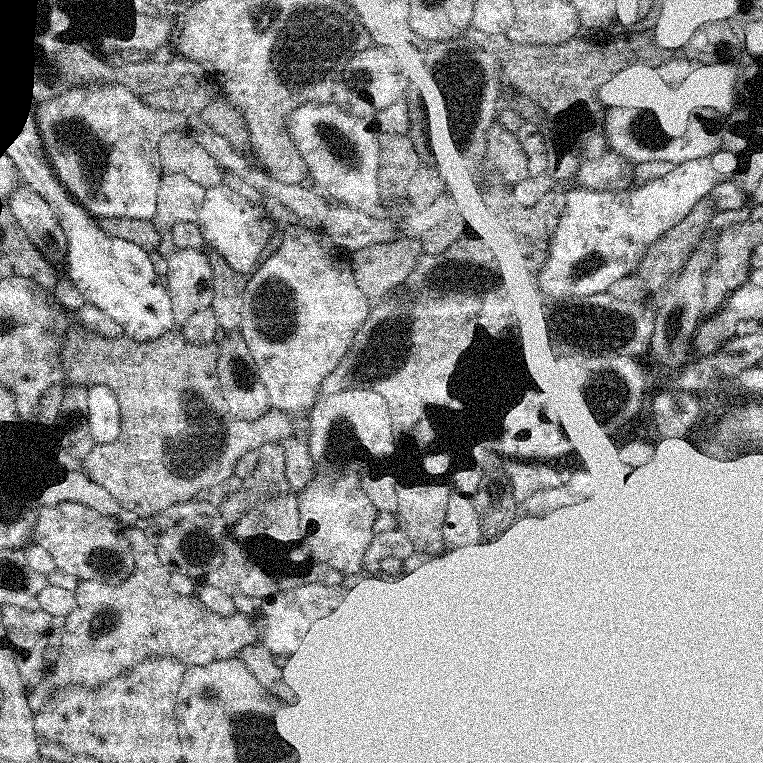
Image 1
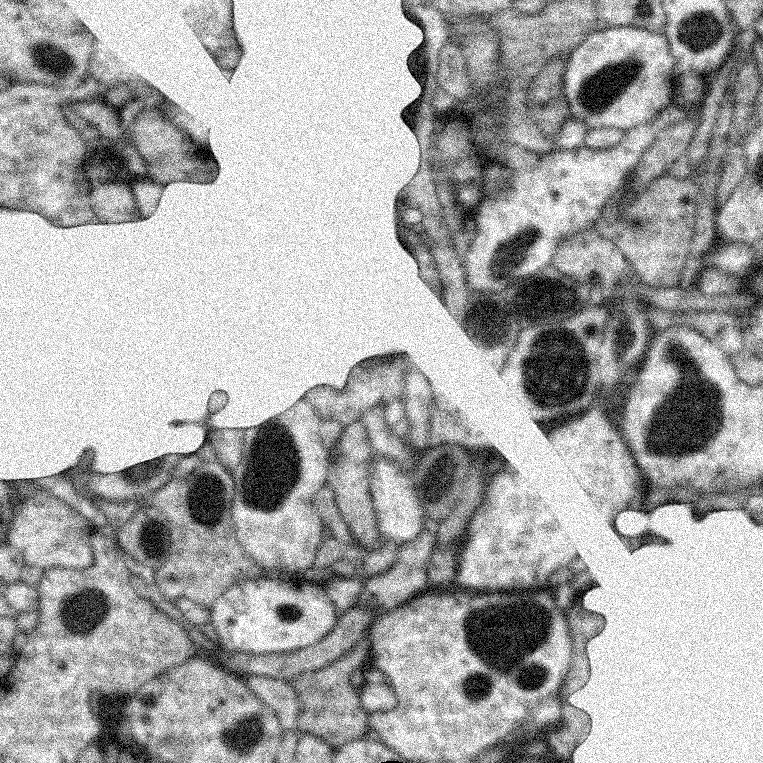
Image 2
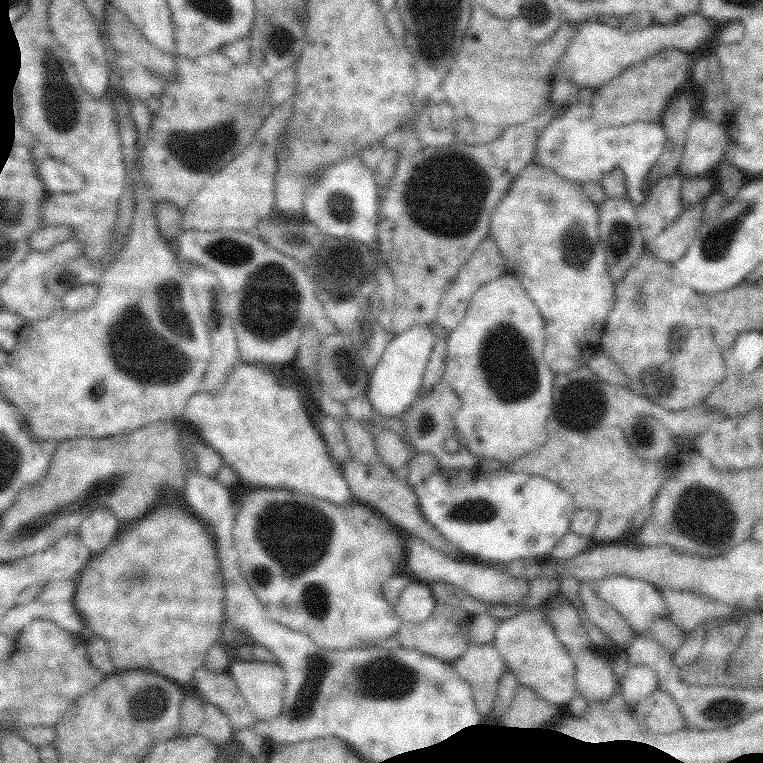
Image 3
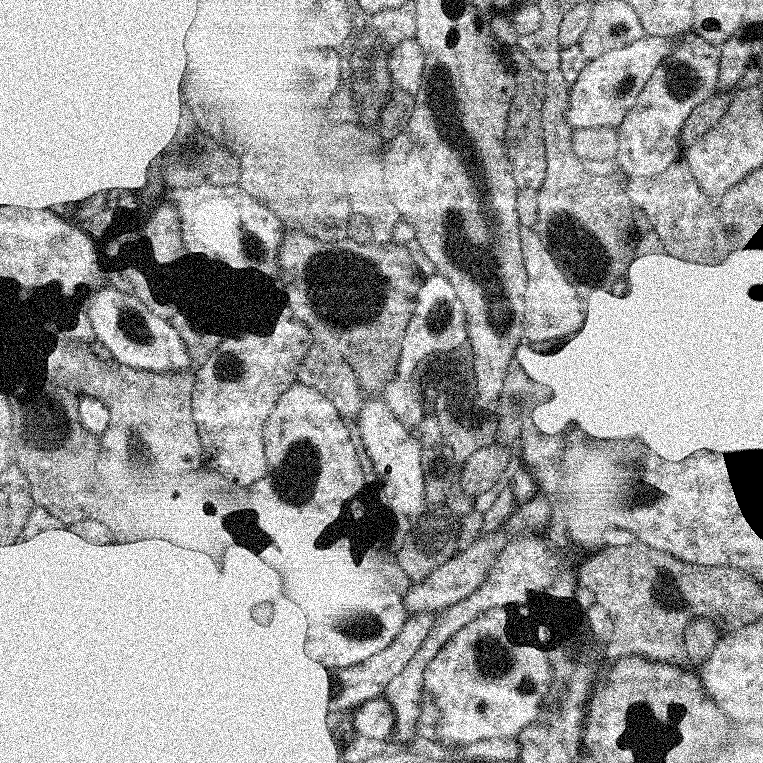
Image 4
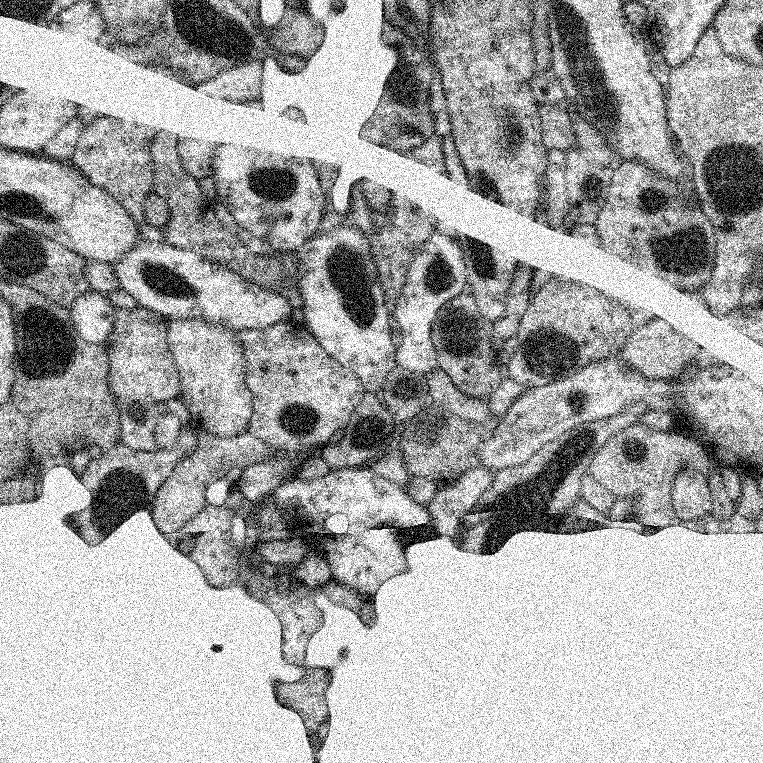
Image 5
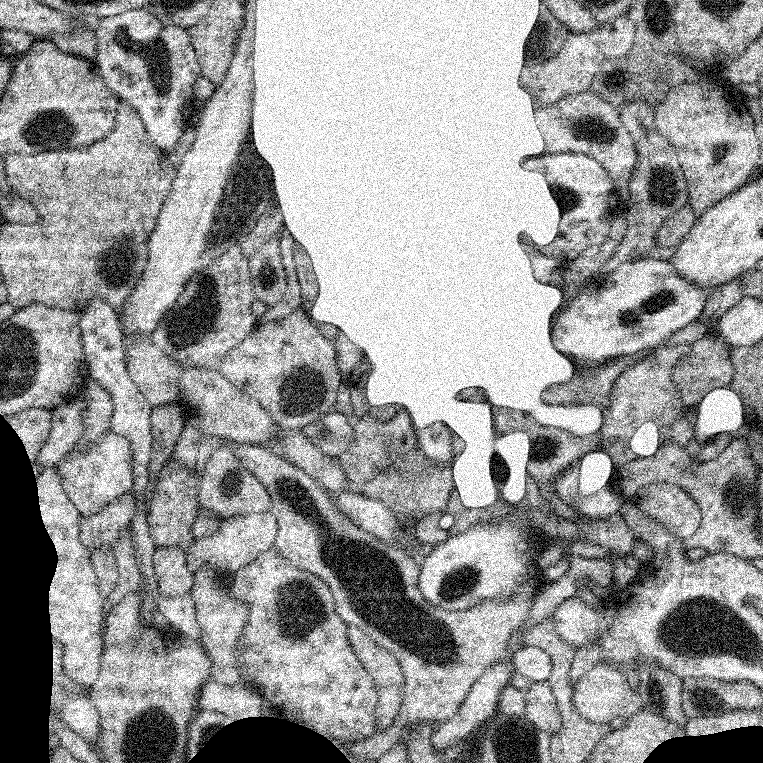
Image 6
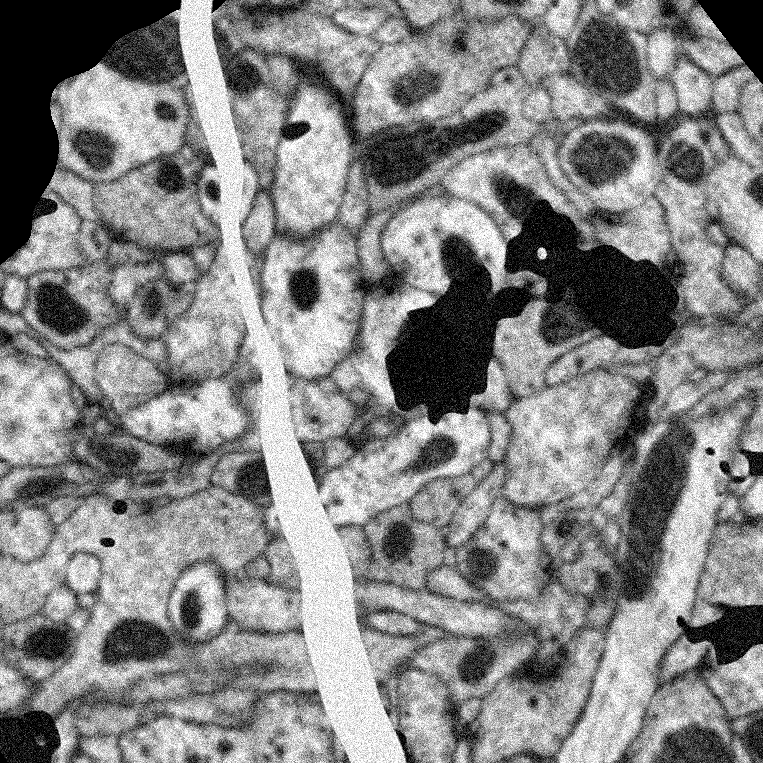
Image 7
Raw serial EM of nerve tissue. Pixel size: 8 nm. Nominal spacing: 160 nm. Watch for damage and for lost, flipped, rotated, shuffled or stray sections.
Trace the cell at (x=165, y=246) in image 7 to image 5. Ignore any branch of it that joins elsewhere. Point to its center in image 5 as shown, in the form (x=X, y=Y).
(x=64, y=384)

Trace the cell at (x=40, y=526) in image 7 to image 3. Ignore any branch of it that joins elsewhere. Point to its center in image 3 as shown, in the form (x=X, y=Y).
(x=480, y=667)

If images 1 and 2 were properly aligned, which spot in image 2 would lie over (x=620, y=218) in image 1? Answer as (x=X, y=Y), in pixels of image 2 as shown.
(x=568, y=189)

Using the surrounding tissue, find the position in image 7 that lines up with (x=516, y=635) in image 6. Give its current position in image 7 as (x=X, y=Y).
(x=120, y=578)

